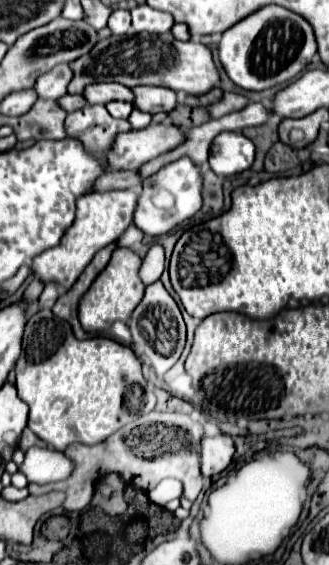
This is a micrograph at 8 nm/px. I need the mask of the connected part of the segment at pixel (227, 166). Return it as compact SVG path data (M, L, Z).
M224 132L216 140L218 154L210 154L210 168L218 176L232 176L244 172L254 162L254 144L242 132Z

